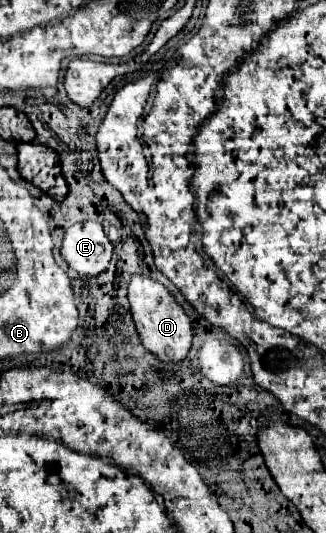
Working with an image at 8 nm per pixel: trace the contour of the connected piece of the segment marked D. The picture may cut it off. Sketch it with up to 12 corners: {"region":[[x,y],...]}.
{"region":[[135,274],[131,314],[165,364],[191,348],[191,320],[169,290]]}

